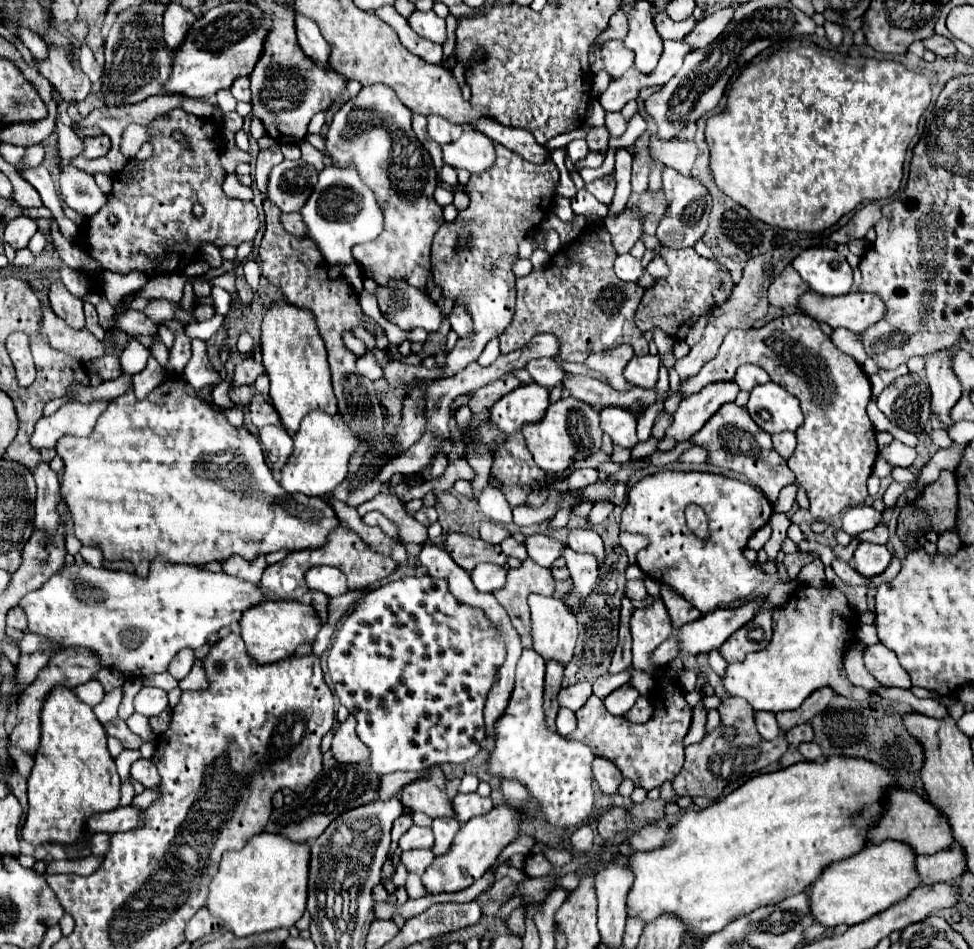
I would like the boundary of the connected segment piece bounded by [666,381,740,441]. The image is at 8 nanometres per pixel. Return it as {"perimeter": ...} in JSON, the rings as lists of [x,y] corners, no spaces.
{"perimeter":[[[716,381],[706,385],[702,391],[684,397],[676,409],[676,419],[668,427],[666,435],[676,441],[688,441],[704,423],[724,405],[736,399],[738,385],[734,381]]]}

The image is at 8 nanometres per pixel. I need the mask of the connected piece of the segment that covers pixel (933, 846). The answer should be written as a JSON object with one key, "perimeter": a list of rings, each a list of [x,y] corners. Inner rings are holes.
{"perimeter":[[[906,789],[890,791],[886,813],[880,819],[878,827],[870,829],[868,839],[870,839],[870,843],[882,843],[886,839],[898,839],[898,841],[912,845],[912,849],[918,855],[932,855],[932,853],[938,853],[942,849],[952,847],[952,843],[954,843],[948,819],[932,803],[928,803],[922,795],[918,795],[914,791],[906,791]]]}

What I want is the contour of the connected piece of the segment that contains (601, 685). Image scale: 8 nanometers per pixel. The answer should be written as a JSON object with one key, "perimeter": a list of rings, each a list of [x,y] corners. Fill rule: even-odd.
{"perimeter":[[[622,671],[622,673],[606,673],[602,677],[598,677],[594,683],[592,683],[592,689],[594,689],[594,695],[598,695],[600,699],[604,699],[608,693],[612,693],[614,689],[618,689],[620,685],[628,683],[630,681],[630,671]]]}

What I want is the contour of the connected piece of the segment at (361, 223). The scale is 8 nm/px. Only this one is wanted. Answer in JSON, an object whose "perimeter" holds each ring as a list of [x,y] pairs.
{"perimeter":[[[324,167],[318,183],[302,207],[302,217],[308,225],[308,237],[312,237],[322,251],[322,257],[330,267],[344,263],[346,269],[340,275],[356,289],[362,291],[362,273],[352,259],[352,247],[358,243],[374,241],[384,231],[384,215],[376,203],[374,191],[362,181],[354,167]]]}

